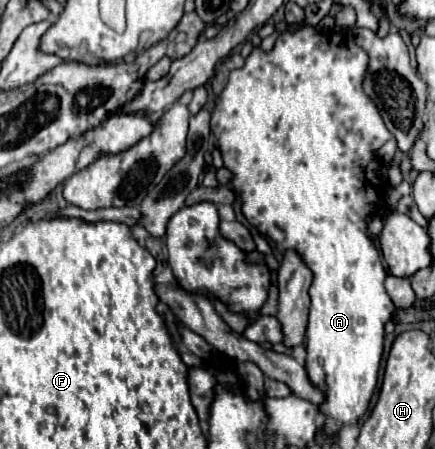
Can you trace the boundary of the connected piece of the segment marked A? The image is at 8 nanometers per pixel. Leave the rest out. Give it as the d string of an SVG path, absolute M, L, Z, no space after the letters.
M302 25L302 27L298 27L298 31L282 33L276 39L274 49L268 51L268 53L262 51L262 47L252 49L252 53L246 57L244 67L234 69L230 73L224 91L216 97L216 105L214 105L212 121L210 121L212 133L216 137L220 153L222 153L224 167L232 173L230 185L242 201L242 213L248 219L248 223L254 225L266 239L272 239L280 253L286 253L290 249L296 251L314 275L312 285L310 285L310 317L308 317L308 333L306 333L306 353L308 353L306 369L308 369L310 381L316 387L320 387L322 393L326 395L326 403L320 407L320 411L326 415L326 427L324 427L326 433L336 433L340 429L340 425L358 421L364 415L364 411L368 409L370 397L372 397L376 381L378 381L378 369L380 369L380 359L382 359L382 343L384 343L384 325L386 325L386 321L392 319L392 315L396 311L396 307L390 301L390 297L386 293L386 287L384 287L384 281L386 281L388 273L382 265L380 251L374 245L374 239L368 235L368 217L376 207L380 207L380 203L386 197L386 189L388 189L386 179L380 175L382 165L380 165L376 153L392 135L386 129L376 105L372 103L372 99L362 89L366 71L368 71L368 53L356 43L354 35L350 35L350 33L324 33L324 31L316 31L316 27L312 27L312 25Z

